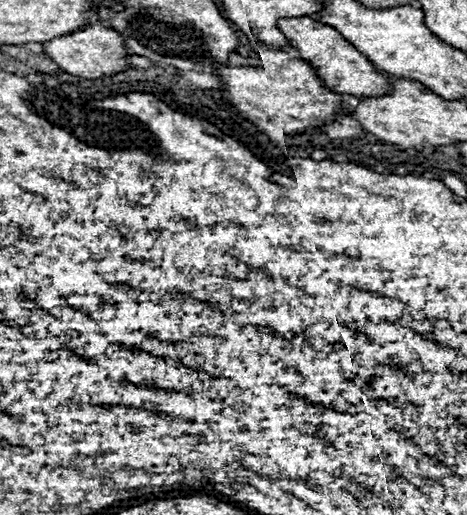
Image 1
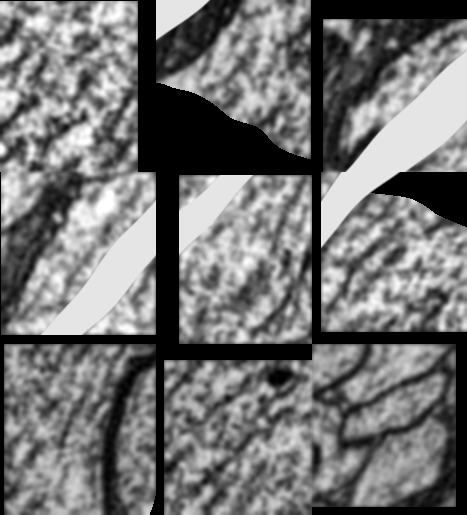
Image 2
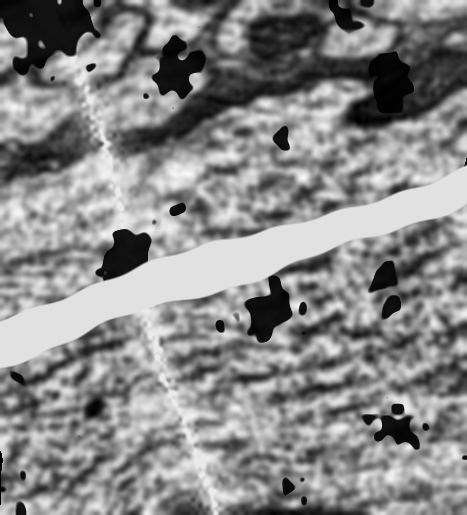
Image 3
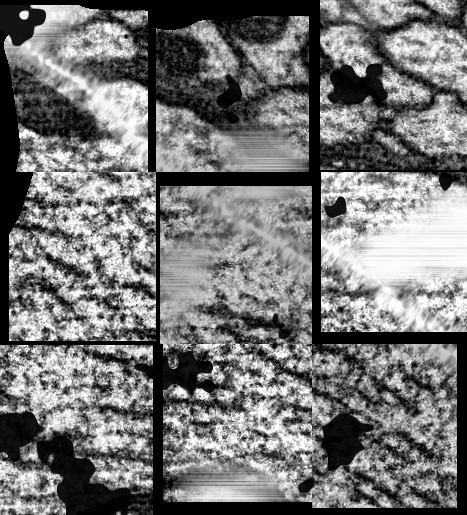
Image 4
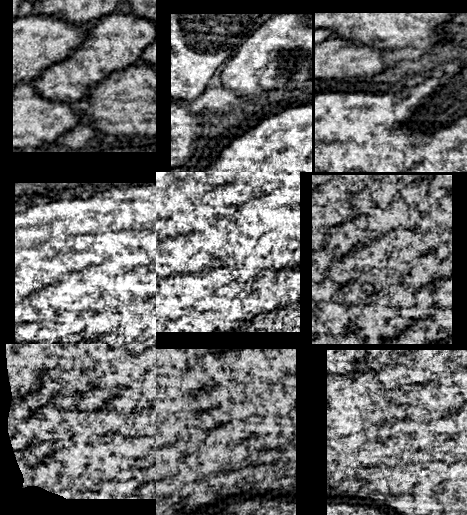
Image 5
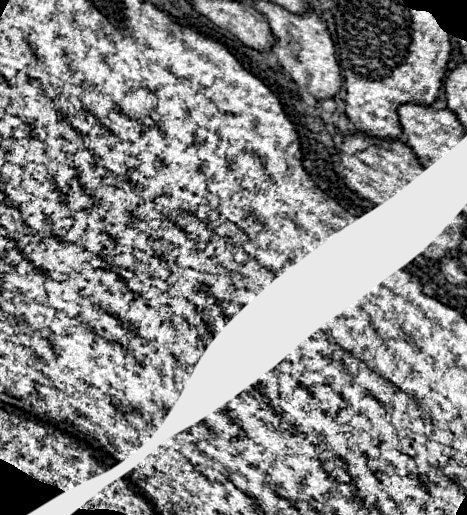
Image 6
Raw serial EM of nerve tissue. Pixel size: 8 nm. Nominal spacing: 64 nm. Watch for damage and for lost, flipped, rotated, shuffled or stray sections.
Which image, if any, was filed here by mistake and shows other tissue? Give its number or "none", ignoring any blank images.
none

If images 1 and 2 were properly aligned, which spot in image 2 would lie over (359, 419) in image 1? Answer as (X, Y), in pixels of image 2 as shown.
(278, 395)

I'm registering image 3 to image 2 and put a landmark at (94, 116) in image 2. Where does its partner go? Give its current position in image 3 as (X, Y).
(406, 366)

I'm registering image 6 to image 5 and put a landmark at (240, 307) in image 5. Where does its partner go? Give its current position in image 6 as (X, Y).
(173, 284)

